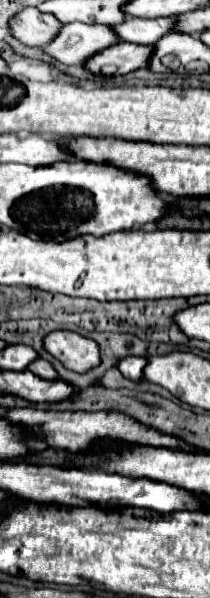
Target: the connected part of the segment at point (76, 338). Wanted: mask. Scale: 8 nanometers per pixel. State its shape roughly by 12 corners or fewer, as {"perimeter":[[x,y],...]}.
{"perimeter":[[55,330],[43,348],[73,372],[101,362],[99,346],[77,332]]}

